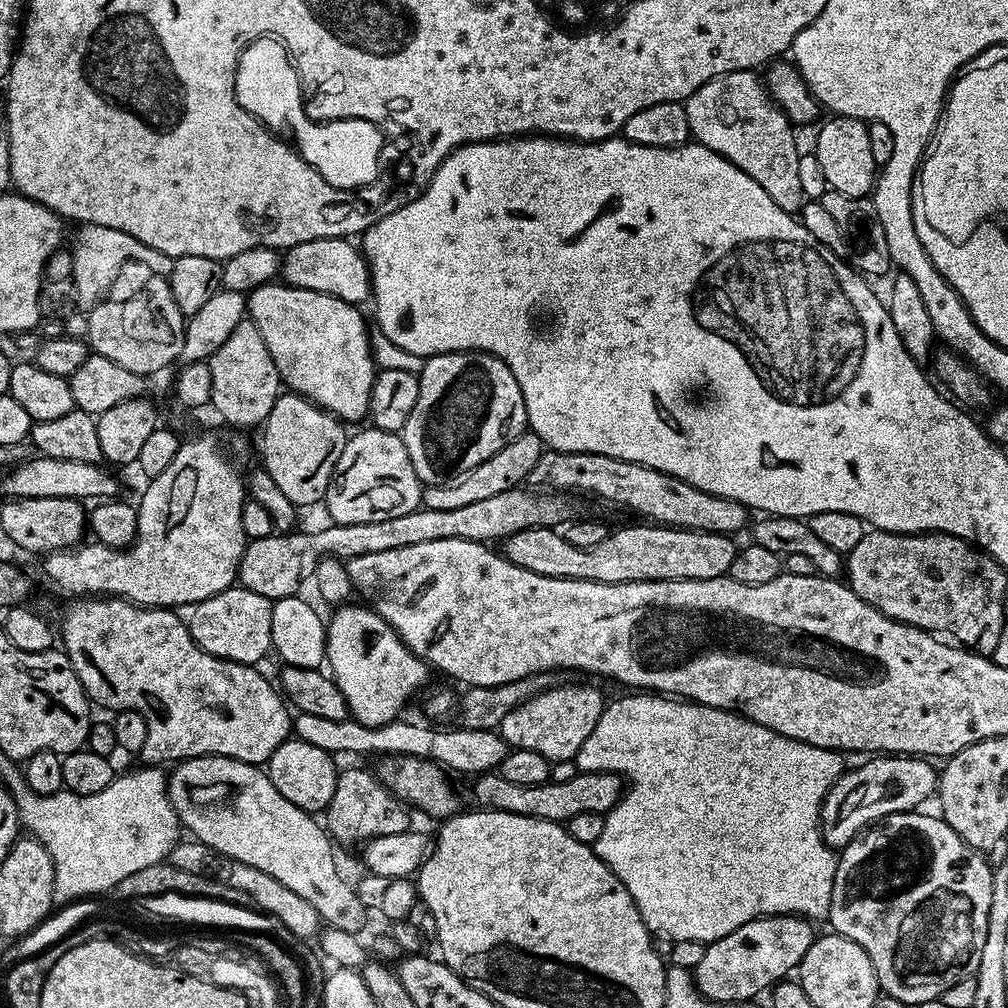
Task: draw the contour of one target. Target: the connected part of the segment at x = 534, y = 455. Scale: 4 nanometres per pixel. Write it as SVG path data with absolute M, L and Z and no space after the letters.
M525 430L521 436L514 438L498 454L486 458L474 470L470 470L461 480L455 480L452 484L446 486L425 487L422 492L423 507L430 510L458 510L458 506L470 506L470 502L483 502L486 498L494 498L494 494L502 494L502 490L521 487L527 481L529 474L538 466L538 458L546 451L546 446L536 437L536 433L531 430Z

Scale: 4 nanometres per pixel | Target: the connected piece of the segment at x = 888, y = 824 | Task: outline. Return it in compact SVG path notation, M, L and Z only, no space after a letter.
M913 810L910 812L895 812L889 816L885 816L882 820L877 820L875 824L864 829L859 836L852 839L851 842L842 849L836 861L836 873L834 874L834 886L832 887L832 897L830 898L830 906L828 907L827 923L832 923L831 931L838 936L845 936L854 942L858 942L858 946L862 946L862 950L866 950L866 954L870 958L870 962L874 966L874 974L880 983L880 991L883 995L890 998L898 998L898 1002L902 1002L906 1006L919 1006L922 1002L930 1002L931 1000L939 1000L940 996L946 990L950 990L950 986L954 986L954 982L962 982L962 978L970 978L975 976L978 970L978 960L982 958L982 945L986 943L986 918L990 918L990 890L992 889L992 869L991 863L987 864L985 857L977 852L975 848L969 846L966 842L962 842L962 838L958 838L958 834L954 834L954 830L950 830L950 826L939 815L927 816L924 810Z

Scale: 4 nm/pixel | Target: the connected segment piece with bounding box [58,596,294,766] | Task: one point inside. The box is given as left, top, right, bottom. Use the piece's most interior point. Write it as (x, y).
(127, 656)

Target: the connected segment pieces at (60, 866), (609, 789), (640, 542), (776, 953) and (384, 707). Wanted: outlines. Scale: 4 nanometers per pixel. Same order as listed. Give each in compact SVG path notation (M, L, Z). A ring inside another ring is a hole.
M140 766L137 772L128 772L122 778L113 780L112 786L106 790L98 790L96 796L74 796L71 794L46 794L45 796L37 796L36 792L21 783L11 785L12 795L16 797L16 805L20 811L20 819L23 827L30 830L31 835L39 838L42 843L48 845L48 853L50 858L56 861L56 900L60 902L75 902L84 897L99 897L99 892L113 891L114 886L118 882L122 882L122 878L126 878L130 874L134 874L138 870L142 870L142 866L154 866L155 864L167 861L168 855L172 853L172 847L175 846L178 839L176 828L181 825L180 819L176 816L174 806L168 803L168 781L165 773L160 773L160 770L147 770Z
M489 771L477 775L471 782L473 782L472 796L480 803L477 805L481 809L537 816L539 820L555 820L557 822L567 822L577 814L586 814L587 812L606 814L620 801L622 795L622 780L615 772L577 771L576 776L567 782L554 782L549 779L548 783L538 786L518 786L514 782L506 782L506 778L502 778L495 771Z
M636 522L633 528L609 531L598 546L570 546L556 528L531 528L503 541L502 554L514 566L534 570L550 578L586 582L634 582L635 580L713 580L728 576L730 562L738 551L731 535L691 532L689 528L669 528L651 522Z
M759 916L756 920L746 922L746 926L738 926L726 938L718 938L707 945L702 954L702 962L694 970L694 983L705 1000L722 1002L725 1006L740 1004L743 1000L752 1000L755 996L767 993L781 980L791 977L806 958L806 950L810 950L814 939L813 921L803 916Z
M349 602L337 607L332 617L327 617L326 668L338 690L342 690L342 698L346 698L351 719L368 727L382 727L401 715L400 711L407 706L408 699L427 682L430 668L411 652L398 633L378 613L372 611L371 607L363 607L359 608L356 602Z

